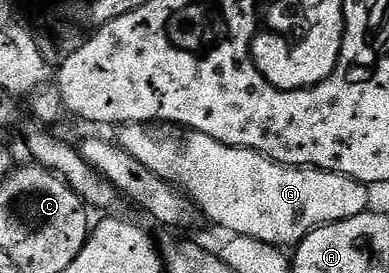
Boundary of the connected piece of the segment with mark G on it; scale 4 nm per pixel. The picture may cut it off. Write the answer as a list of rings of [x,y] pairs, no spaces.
[[[148,123],[135,125],[118,125],[114,129],[114,140],[122,146],[146,171],[154,171],[158,179],[169,181],[170,184],[179,187],[187,196],[196,203],[197,210],[204,213],[216,225],[229,229],[229,234],[237,237],[249,237],[250,239],[262,239],[262,243],[279,245],[281,247],[295,247],[301,239],[310,231],[314,231],[319,225],[329,225],[342,219],[354,219],[354,215],[362,215],[369,212],[368,193],[369,186],[355,181],[341,173],[328,173],[324,169],[311,167],[297,167],[294,165],[280,165],[271,161],[269,157],[263,157],[261,153],[253,149],[239,149],[218,143],[210,139],[210,135],[189,132],[188,142],[183,145],[172,137],[163,133],[163,128],[153,127]]]

